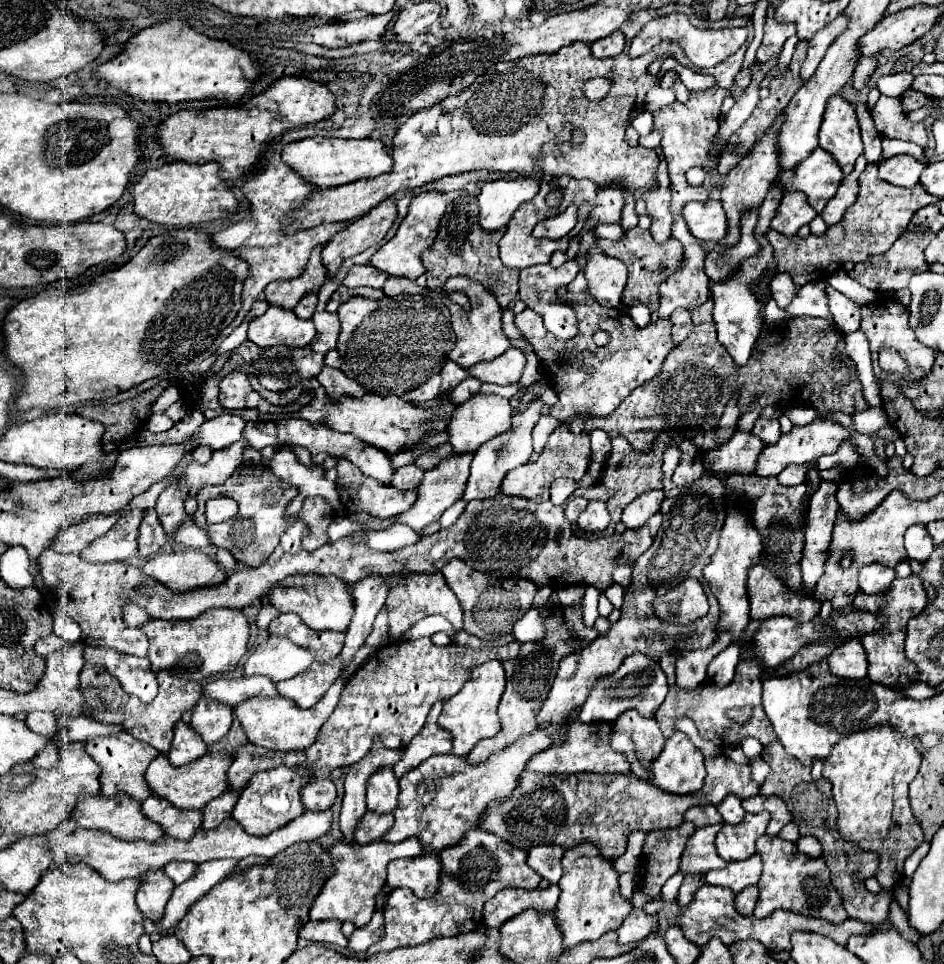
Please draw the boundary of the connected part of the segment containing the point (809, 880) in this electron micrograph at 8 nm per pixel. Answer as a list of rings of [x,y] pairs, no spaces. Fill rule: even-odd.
[[[763,834],[757,840],[757,854],[763,860],[763,874],[761,874],[761,880],[757,884],[759,886],[759,900],[757,900],[757,906],[755,906],[755,916],[769,916],[777,908],[791,910],[791,912],[797,912],[797,914],[807,914],[803,910],[807,906],[807,894],[809,894],[809,916],[823,918],[823,920],[827,920],[831,924],[845,922],[847,912],[845,912],[843,904],[839,904],[839,892],[831,884],[831,872],[829,872],[823,858],[809,858],[809,856],[797,852],[795,844],[789,844],[789,842],[781,840],[779,836],[767,836],[767,834]]]

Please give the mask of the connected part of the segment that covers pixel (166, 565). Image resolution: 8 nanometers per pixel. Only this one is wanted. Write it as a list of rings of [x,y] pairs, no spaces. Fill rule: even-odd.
[[[197,550],[155,554],[149,560],[141,566],[141,570],[173,592],[191,592],[197,588],[219,586],[227,580],[227,572],[207,554]]]

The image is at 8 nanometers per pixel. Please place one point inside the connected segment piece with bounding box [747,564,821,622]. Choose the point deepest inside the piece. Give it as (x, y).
(768, 597)

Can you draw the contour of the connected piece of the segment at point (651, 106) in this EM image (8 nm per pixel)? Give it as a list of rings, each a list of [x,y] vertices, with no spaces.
[[[660,86],[652,88],[645,98],[645,109],[649,112],[654,112],[663,106],[673,103],[666,98],[666,92]]]

